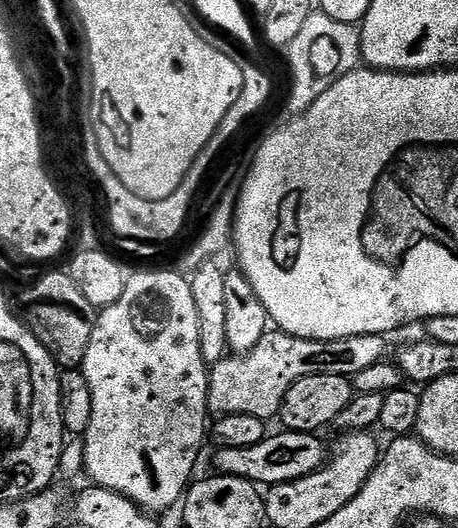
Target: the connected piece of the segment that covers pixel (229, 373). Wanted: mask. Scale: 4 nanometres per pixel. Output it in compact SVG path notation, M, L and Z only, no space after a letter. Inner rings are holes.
M279 331L269 332L267 337L255 348L241 352L239 355L225 356L219 364L211 366L208 379L208 412L216 417L230 415L254 415L265 419L275 418L280 412L286 393L294 383L306 379L310 375L342 375L355 379L362 371L381 364L388 353L389 338L384 335L358 335L350 339L334 339L333 341L319 341L318 339L302 339L289 333Z

